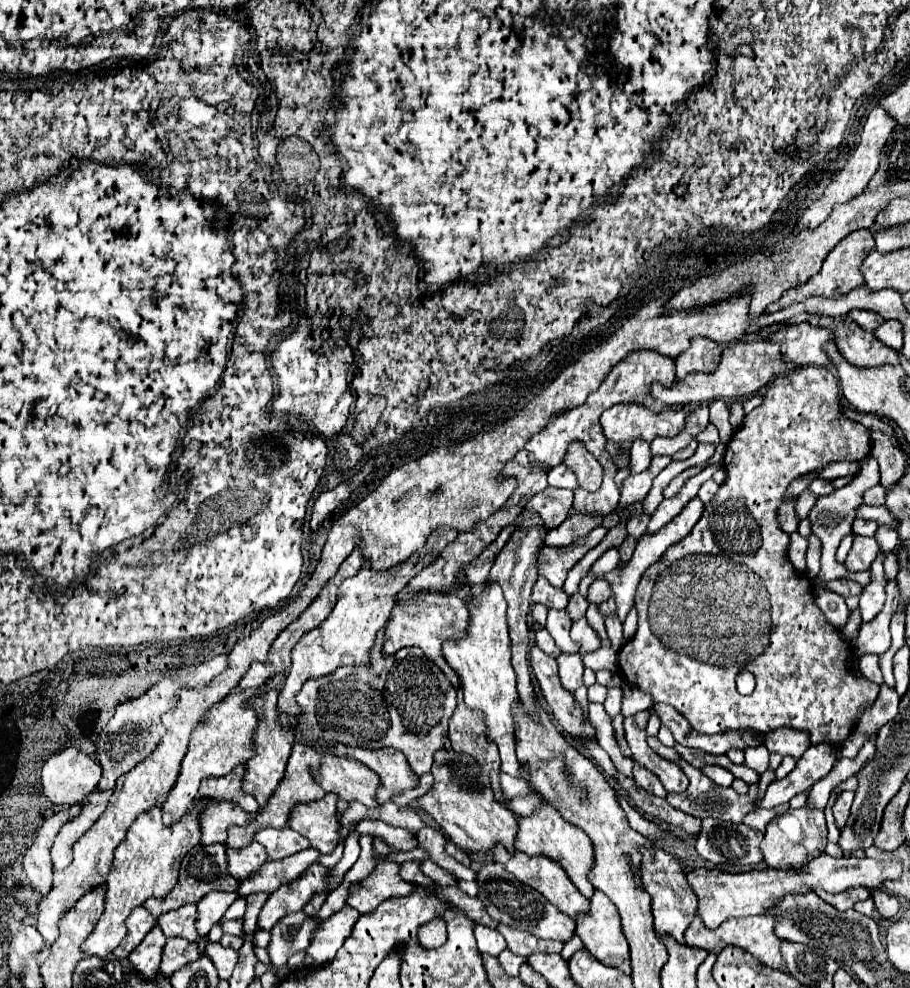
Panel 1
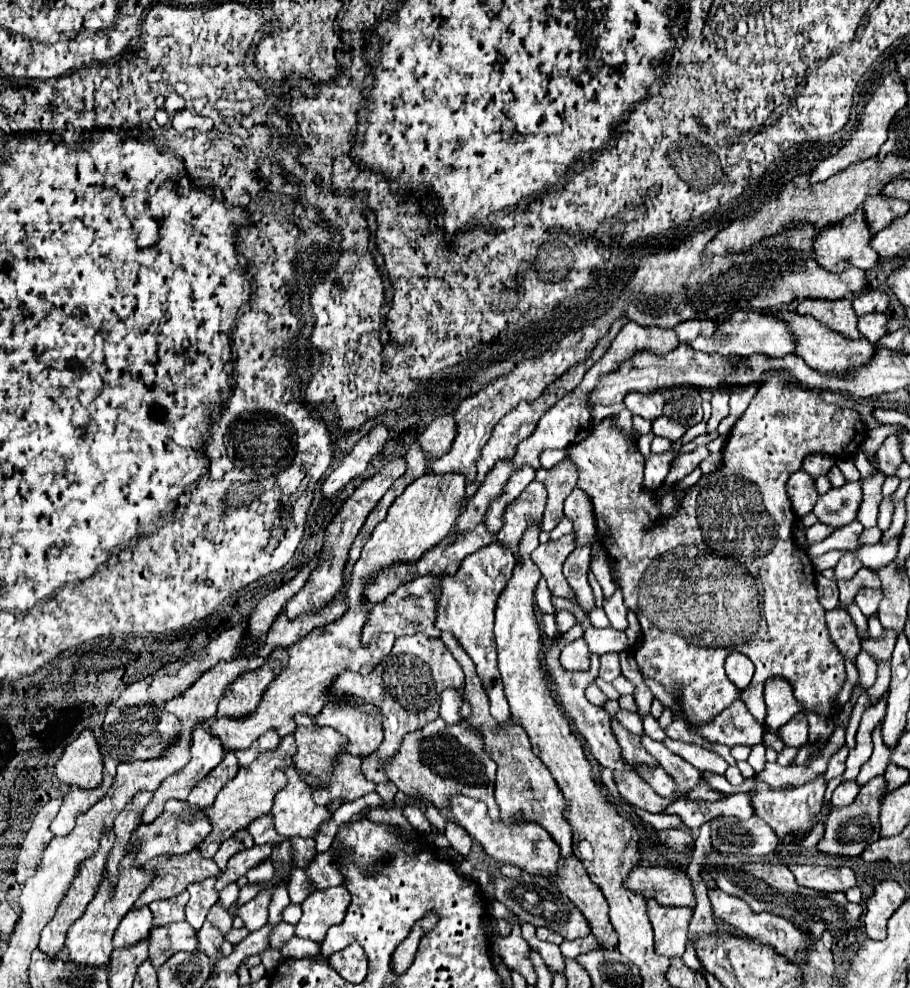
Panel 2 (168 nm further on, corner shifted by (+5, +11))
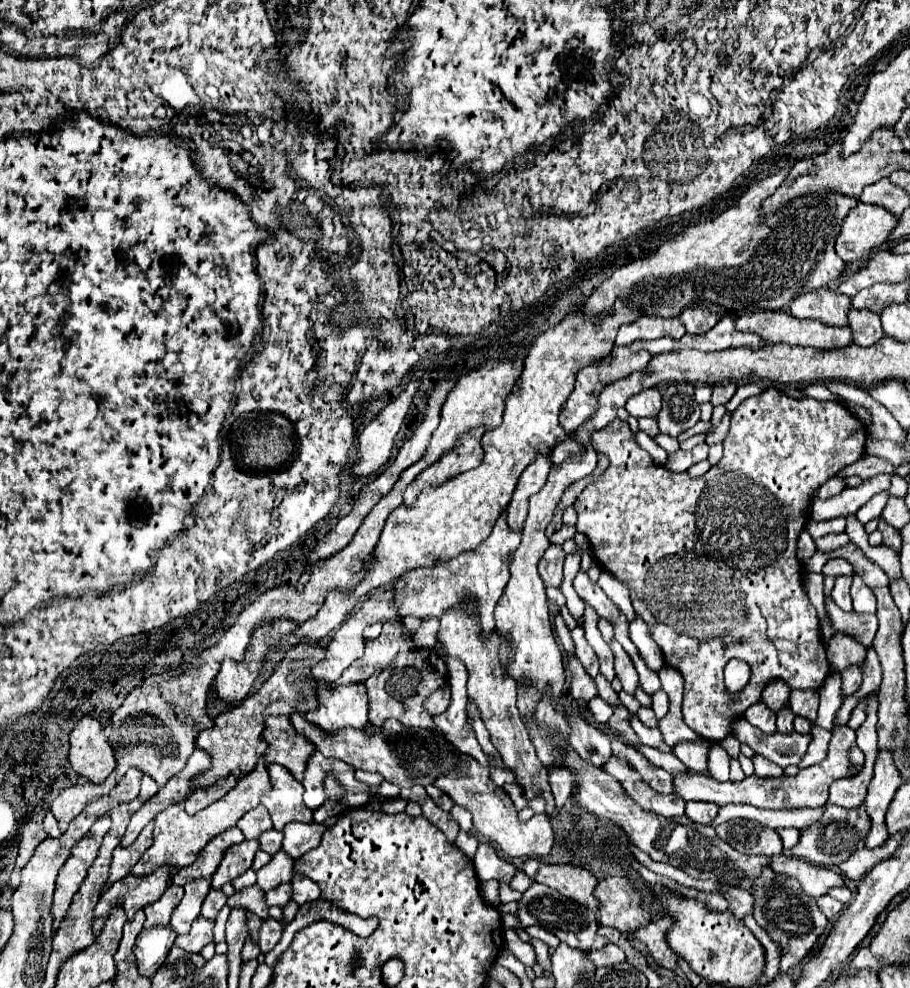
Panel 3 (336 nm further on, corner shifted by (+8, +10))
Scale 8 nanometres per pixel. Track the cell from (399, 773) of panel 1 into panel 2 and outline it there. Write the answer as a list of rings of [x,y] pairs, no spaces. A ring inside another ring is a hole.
[[[348,696],[344,702],[328,700],[320,714],[314,718],[316,726],[330,726],[338,730],[348,741],[346,751],[353,756],[370,756],[376,752],[376,748],[382,744],[382,716],[380,710],[374,704],[366,704],[364,700],[356,696]]]

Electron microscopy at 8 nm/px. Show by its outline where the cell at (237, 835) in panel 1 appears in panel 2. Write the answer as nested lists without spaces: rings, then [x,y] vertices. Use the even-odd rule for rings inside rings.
[[[286,736],[282,738],[280,746],[272,752],[261,753],[250,766],[242,766],[238,776],[234,780],[230,780],[216,796],[216,802],[212,806],[208,806],[204,810],[204,816],[210,820],[212,824],[212,832],[204,838],[204,842],[198,844],[198,850],[202,852],[204,858],[212,858],[214,852],[218,850],[220,842],[228,840],[230,836],[234,836],[238,830],[246,828],[252,820],[264,816],[270,812],[272,808],[272,800],[276,796],[278,790],[282,790],[282,786],[286,784],[286,776],[284,770],[290,766],[290,756],[296,752],[296,744],[294,744],[294,736]]]

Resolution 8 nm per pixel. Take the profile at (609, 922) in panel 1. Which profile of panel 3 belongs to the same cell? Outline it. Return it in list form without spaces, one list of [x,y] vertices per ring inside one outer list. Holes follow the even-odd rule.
[[[527,859],[523,871],[537,883],[543,883],[551,889],[557,889],[565,897],[585,905],[593,913],[597,913],[597,899],[593,897],[593,889],[597,887],[597,879],[591,871],[575,865],[553,865],[543,863],[539,859]]]

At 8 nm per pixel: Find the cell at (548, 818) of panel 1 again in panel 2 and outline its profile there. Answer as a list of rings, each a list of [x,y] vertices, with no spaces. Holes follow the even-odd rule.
[[[444,632],[440,636],[440,640],[456,656],[458,664],[464,668],[464,674],[466,674],[464,692],[466,692],[468,702],[472,704],[472,716],[468,718],[468,722],[476,724],[476,728],[480,728],[484,732],[484,746],[488,748],[488,752],[492,754],[492,758],[498,764],[498,772],[496,772],[496,802],[500,806],[502,820],[510,820],[518,812],[522,812],[524,818],[536,820],[542,828],[546,828],[550,832],[550,836],[560,846],[562,856],[572,856],[572,828],[570,828],[570,824],[562,816],[564,806],[566,806],[564,798],[562,798],[562,792],[560,792],[556,780],[550,776],[548,768],[534,756],[534,752],[530,748],[528,734],[512,718],[504,726],[500,726],[492,718],[490,704],[488,704],[488,694],[484,692],[482,680],[476,674],[476,668],[474,668],[472,660],[468,660],[468,654],[464,654],[464,648],[460,648],[458,640],[450,632]]]

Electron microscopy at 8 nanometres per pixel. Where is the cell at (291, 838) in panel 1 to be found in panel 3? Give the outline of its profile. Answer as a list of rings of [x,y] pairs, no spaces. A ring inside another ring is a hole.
[[[259,805],[257,809],[245,813],[237,827],[243,831],[245,839],[259,839],[263,831],[269,831],[271,829],[271,819],[269,819],[269,813],[263,805]]]

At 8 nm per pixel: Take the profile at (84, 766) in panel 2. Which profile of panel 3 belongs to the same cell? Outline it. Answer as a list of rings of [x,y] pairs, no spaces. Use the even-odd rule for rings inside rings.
[[[83,717],[75,729],[69,735],[71,747],[69,747],[69,763],[73,767],[73,771],[81,777],[85,777],[87,781],[93,781],[95,785],[101,785],[107,775],[115,769],[115,757],[111,751],[111,745],[107,743],[107,737],[101,731],[101,723],[93,717]]]

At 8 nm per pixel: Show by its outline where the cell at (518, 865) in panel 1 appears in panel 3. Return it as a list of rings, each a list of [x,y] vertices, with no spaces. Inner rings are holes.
[[[471,761],[469,769],[461,767],[451,773],[441,775],[435,781],[435,787],[445,791],[455,805],[465,807],[473,815],[473,827],[479,835],[483,835],[489,843],[495,845],[503,853],[503,857],[515,859],[515,857],[533,857],[541,859],[551,853],[553,847],[553,829],[547,821],[547,815],[535,813],[529,821],[519,819],[519,811],[515,809],[511,797],[503,787],[497,787],[489,779],[489,769],[481,767],[477,761]]]

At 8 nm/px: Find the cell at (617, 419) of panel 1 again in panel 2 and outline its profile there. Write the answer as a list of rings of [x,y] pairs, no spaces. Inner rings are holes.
[[[632,392],[624,398],[624,404],[632,414],[640,414],[646,420],[656,420],[664,408],[664,396],[660,392],[650,394]]]

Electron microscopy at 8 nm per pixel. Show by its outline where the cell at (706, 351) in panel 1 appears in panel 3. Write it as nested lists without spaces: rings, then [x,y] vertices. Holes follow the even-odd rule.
[[[689,307],[685,309],[681,315],[679,315],[681,323],[685,325],[687,333],[693,333],[693,335],[701,335],[701,333],[707,333],[709,329],[715,327],[717,323],[717,317],[713,313],[709,313],[707,309],[699,309],[699,307]]]

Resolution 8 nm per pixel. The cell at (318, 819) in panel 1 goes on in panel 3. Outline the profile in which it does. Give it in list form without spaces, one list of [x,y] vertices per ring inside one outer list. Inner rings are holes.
[[[271,763],[267,769],[273,783],[273,791],[267,793],[261,803],[271,815],[273,829],[283,831],[289,821],[311,823],[313,811],[303,803],[303,785],[295,781],[295,777],[283,765]]]

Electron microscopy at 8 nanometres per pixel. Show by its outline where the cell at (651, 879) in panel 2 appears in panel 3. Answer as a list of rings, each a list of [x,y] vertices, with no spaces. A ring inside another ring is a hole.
[[[607,877],[597,883],[595,899],[599,901],[599,923],[607,927],[615,927],[619,931],[635,931],[639,925],[647,925],[651,913],[643,909],[643,899],[629,877]]]

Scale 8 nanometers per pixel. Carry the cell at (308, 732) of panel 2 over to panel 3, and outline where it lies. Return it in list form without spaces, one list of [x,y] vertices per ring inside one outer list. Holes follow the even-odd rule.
[[[287,715],[269,717],[265,723],[263,739],[269,743],[265,751],[265,761],[287,767],[289,773],[297,777],[297,781],[303,781],[305,765],[309,757],[317,751],[317,747],[295,731],[291,719]]]

